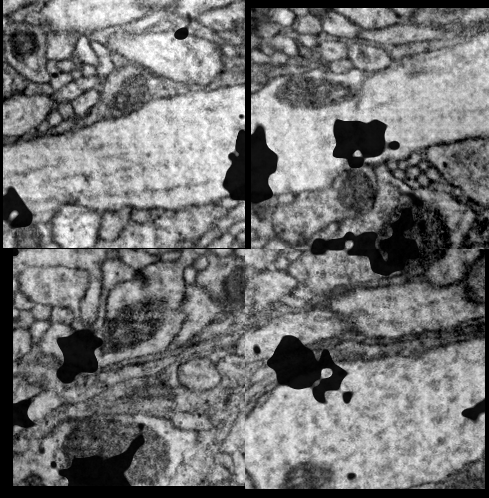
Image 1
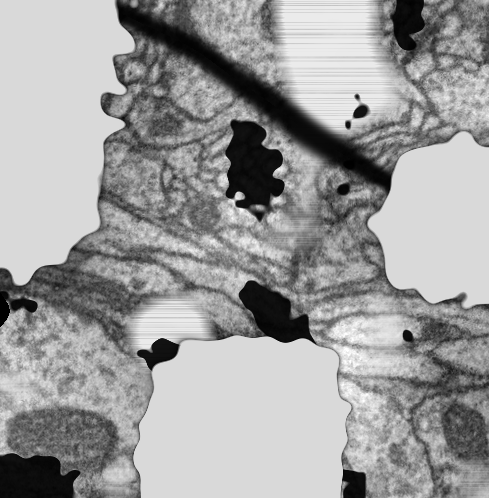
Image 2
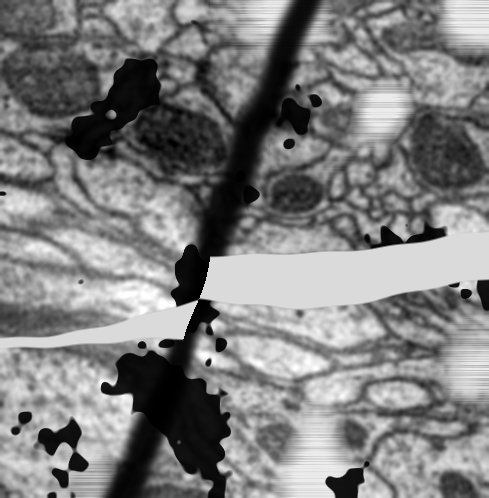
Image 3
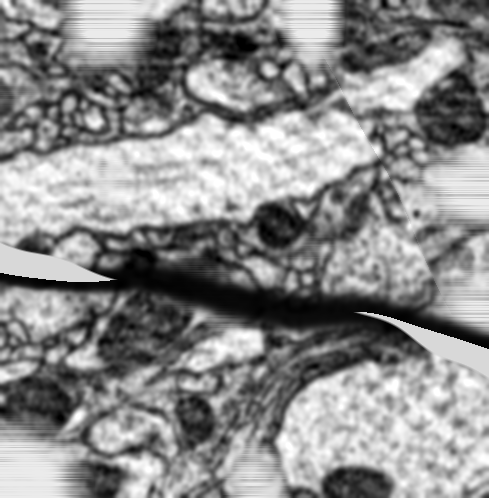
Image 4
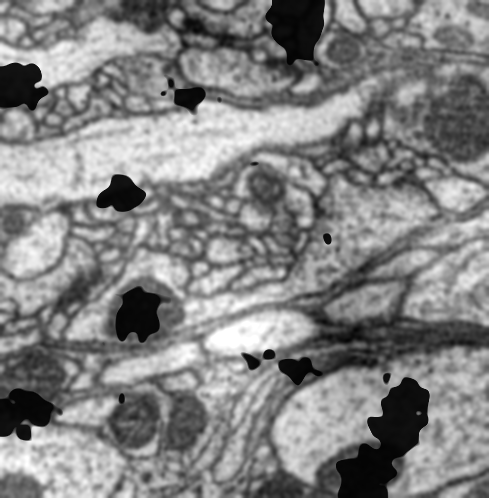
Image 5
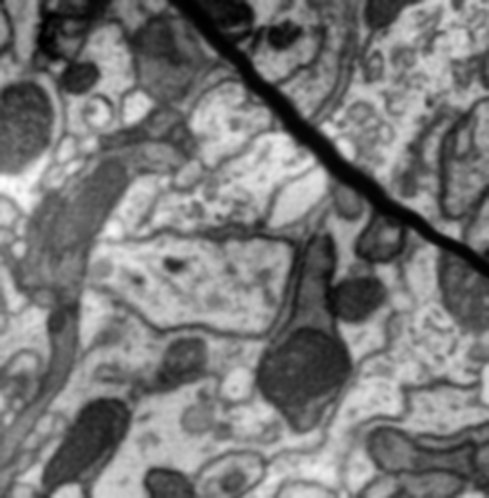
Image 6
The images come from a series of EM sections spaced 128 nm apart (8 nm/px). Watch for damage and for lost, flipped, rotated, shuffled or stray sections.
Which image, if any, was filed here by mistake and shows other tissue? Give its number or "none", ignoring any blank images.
6

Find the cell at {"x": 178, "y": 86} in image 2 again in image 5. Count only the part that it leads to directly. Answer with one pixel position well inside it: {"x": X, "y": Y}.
{"x": 231, "y": 70}

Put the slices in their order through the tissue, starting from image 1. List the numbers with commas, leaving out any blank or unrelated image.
1, 4, 5, 3, 2

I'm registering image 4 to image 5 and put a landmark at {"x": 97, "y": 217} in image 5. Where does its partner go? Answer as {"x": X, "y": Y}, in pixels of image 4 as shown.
{"x": 114, "y": 244}

